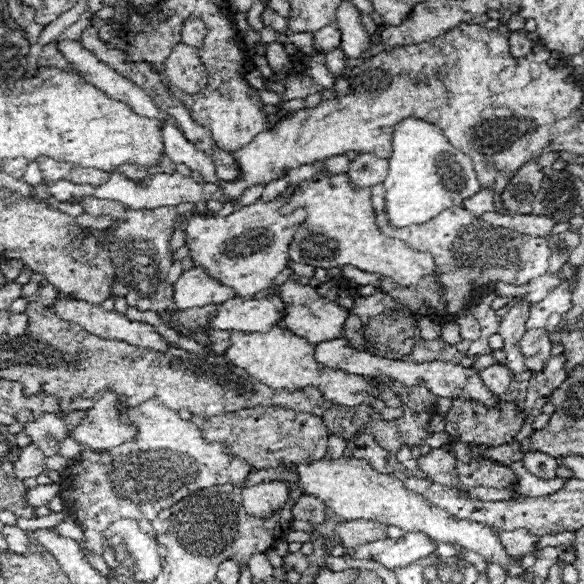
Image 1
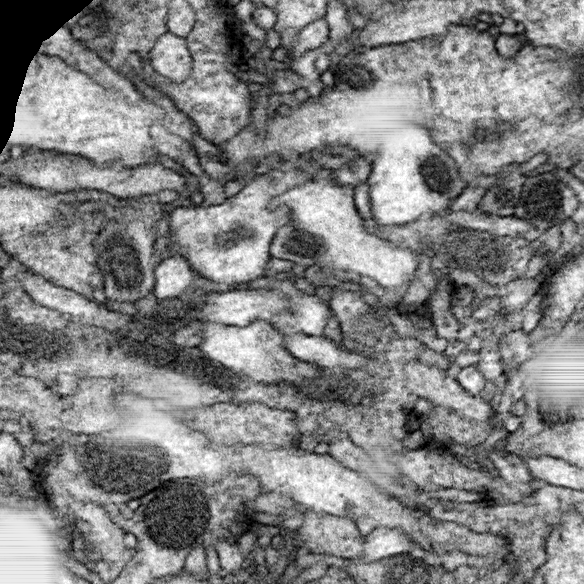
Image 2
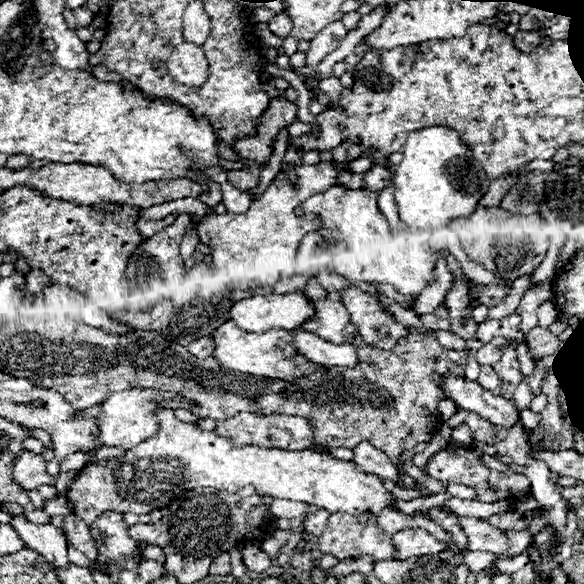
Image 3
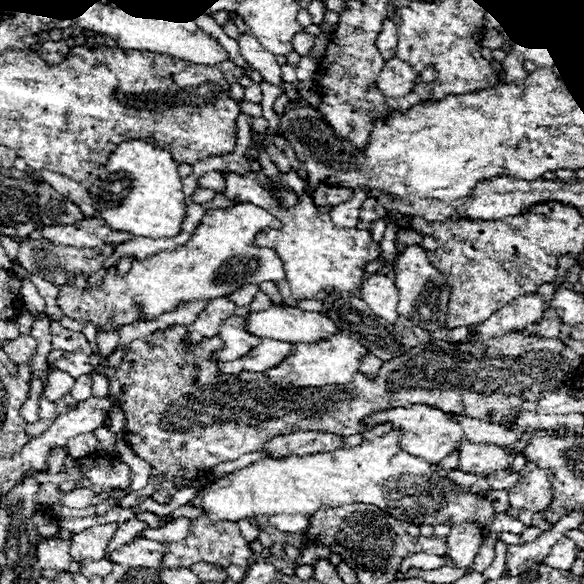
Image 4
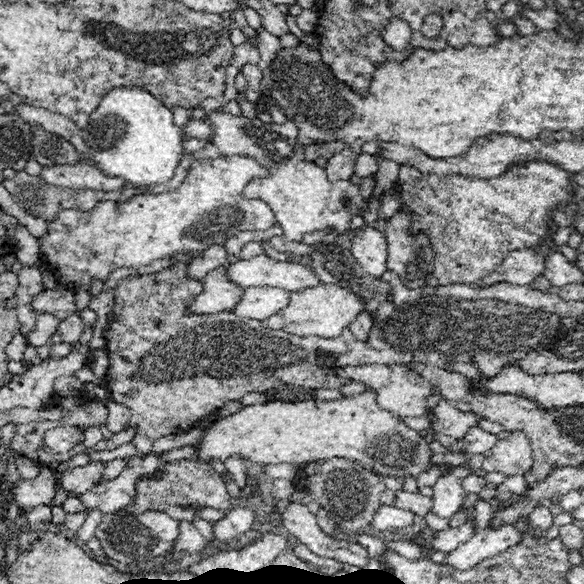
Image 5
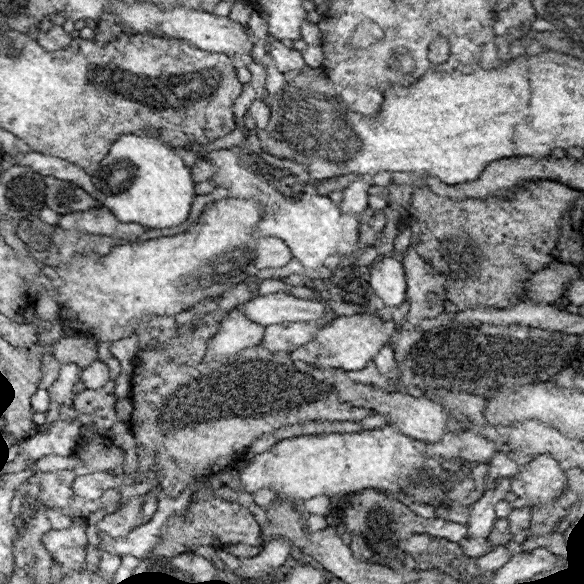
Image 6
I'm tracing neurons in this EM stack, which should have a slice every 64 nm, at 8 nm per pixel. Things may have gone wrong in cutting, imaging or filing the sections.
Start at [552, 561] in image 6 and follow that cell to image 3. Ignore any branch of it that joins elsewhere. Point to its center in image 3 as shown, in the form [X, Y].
[80, 582]

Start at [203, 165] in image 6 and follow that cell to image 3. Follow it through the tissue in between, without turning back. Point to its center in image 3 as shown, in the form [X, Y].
[360, 165]

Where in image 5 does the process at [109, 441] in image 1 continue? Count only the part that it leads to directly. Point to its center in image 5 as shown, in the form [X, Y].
[399, 389]

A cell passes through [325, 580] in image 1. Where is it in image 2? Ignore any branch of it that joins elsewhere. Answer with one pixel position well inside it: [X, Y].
[318, 570]

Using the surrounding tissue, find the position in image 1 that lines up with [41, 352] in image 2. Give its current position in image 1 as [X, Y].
[65, 366]

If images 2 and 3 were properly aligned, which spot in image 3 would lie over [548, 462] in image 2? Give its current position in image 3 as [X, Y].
[570, 459]

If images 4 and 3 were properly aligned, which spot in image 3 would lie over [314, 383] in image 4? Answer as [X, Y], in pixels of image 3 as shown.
[254, 369]

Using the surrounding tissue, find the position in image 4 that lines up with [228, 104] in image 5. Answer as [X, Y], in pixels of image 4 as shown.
[232, 156]

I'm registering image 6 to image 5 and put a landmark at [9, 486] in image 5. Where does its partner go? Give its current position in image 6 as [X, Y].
[41, 536]

